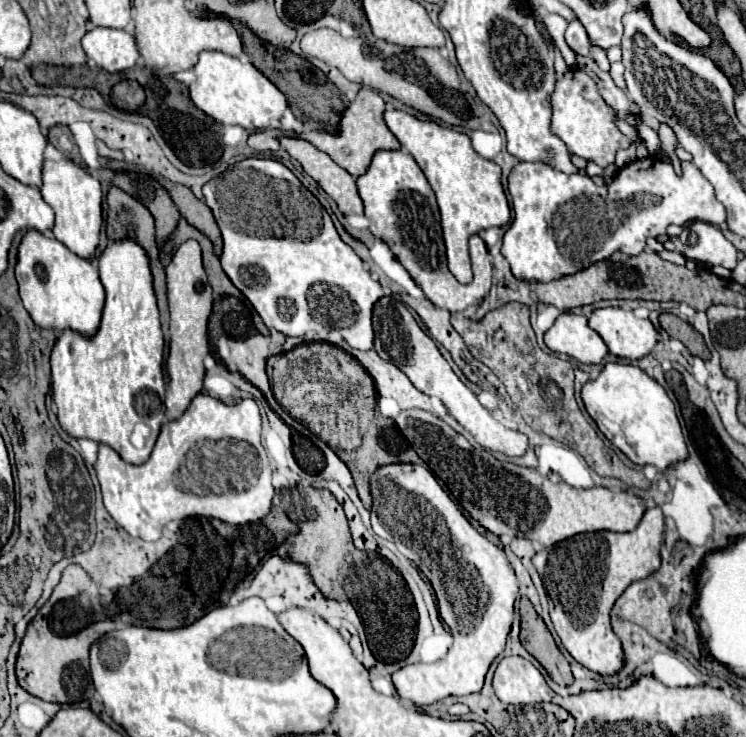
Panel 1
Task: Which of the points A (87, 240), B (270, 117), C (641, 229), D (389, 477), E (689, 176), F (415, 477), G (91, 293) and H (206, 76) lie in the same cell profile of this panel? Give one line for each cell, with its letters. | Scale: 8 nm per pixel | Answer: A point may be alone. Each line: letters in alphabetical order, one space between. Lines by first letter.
A
B H
C E
D F
G

